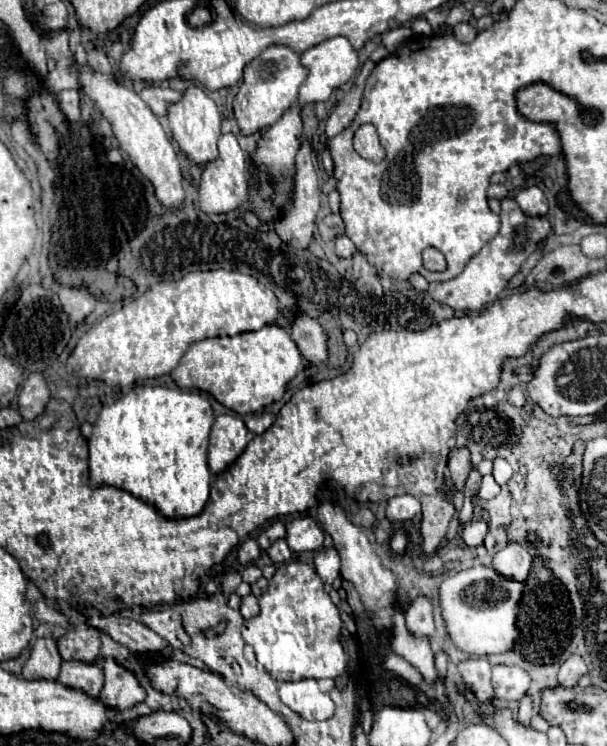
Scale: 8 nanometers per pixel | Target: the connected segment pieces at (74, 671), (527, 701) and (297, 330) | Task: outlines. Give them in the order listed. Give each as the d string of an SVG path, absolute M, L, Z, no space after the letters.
M68 660L68 662L64 662L64 666L60 670L58 682L84 690L86 694L98 696L104 686L104 670L102 670L102 666L96 666L96 662Z
M526 696L520 700L520 710L518 710L518 720L528 724L532 718L532 696Z
M298 314L292 324L290 334L298 350L308 362L322 364L326 360L326 334L314 318L306 314Z

